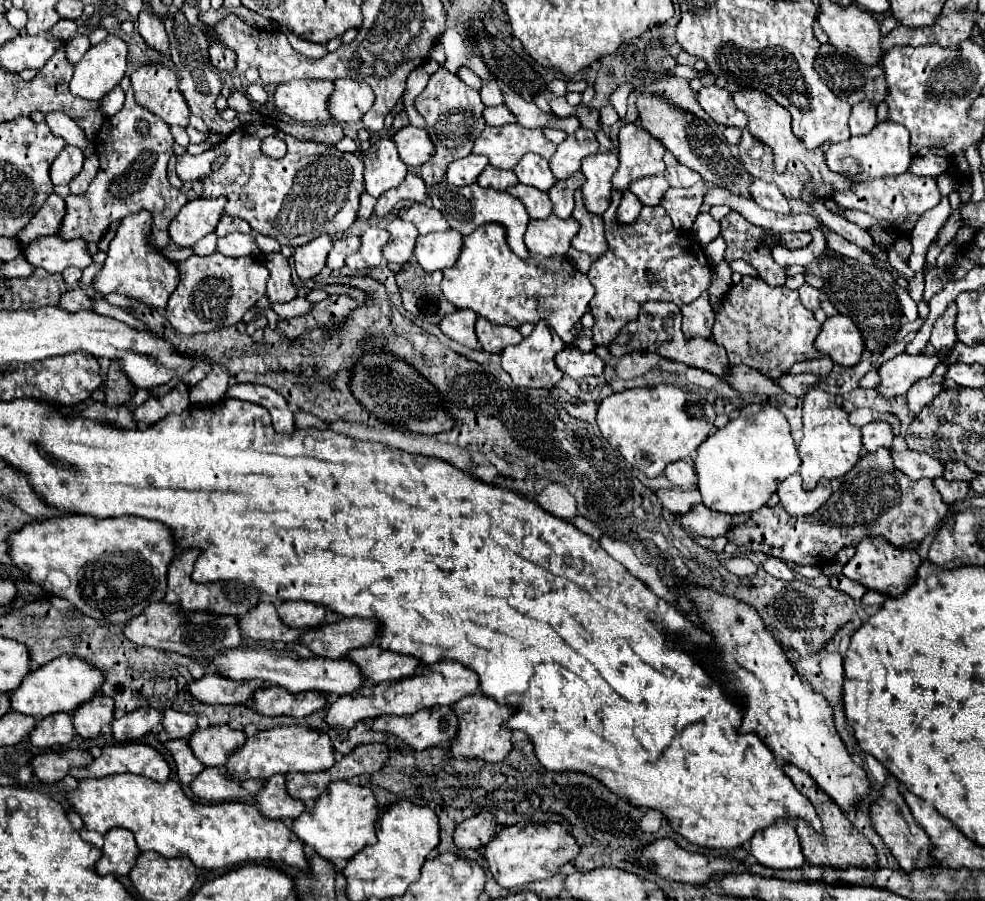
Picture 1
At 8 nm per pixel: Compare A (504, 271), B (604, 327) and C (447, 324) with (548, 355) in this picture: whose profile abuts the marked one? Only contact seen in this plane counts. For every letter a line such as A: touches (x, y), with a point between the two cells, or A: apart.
A: touches (553, 329)
B: apart
C: apart

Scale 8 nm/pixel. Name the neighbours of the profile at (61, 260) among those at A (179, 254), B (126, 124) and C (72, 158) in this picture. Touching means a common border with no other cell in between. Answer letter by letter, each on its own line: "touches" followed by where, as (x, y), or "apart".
A: apart
B: touches (75, 238)
C: apart

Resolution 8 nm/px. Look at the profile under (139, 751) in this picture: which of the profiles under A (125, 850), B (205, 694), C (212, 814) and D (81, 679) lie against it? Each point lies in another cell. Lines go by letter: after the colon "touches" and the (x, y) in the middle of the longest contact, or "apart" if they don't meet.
A: apart
B: apart
C: touches (126, 772)
D: apart

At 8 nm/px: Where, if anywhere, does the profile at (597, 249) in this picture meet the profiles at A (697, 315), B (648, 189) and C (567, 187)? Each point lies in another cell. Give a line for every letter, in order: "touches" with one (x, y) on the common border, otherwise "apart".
A: apart
B: apart
C: touches (573, 200)

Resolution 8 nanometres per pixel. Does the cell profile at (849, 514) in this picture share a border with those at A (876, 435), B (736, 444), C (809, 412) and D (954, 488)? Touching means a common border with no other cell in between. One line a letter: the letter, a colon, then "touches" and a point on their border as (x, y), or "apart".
A: touches (877, 448)
B: touches (758, 509)
C: touches (852, 469)
D: touches (939, 493)

